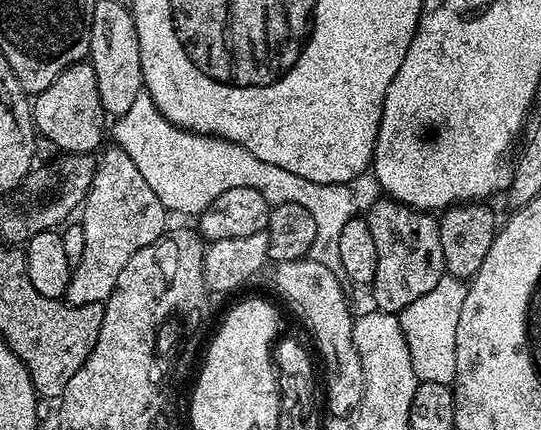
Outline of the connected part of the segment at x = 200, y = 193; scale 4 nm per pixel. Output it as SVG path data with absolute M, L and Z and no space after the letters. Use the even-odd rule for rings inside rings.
M147 94L136 98L134 106L119 117L115 124L115 143L124 148L126 154L130 154L130 162L138 166L138 174L146 178L146 186L158 194L158 202L162 202L169 213L181 212L184 216L195 217L208 209L218 194L246 186L250 190L258 190L258 194L262 194L270 206L286 202L306 206L314 218L314 226L318 226L311 259L322 262L322 266L327 268L339 269L338 238L346 222L350 222L358 212L356 200L352 197L353 189L349 185L323 184L298 178L298 174L290 174L290 170L282 170L282 166L254 158L250 150L234 142L217 136L201 136L198 132L179 128L160 113L158 106Z

